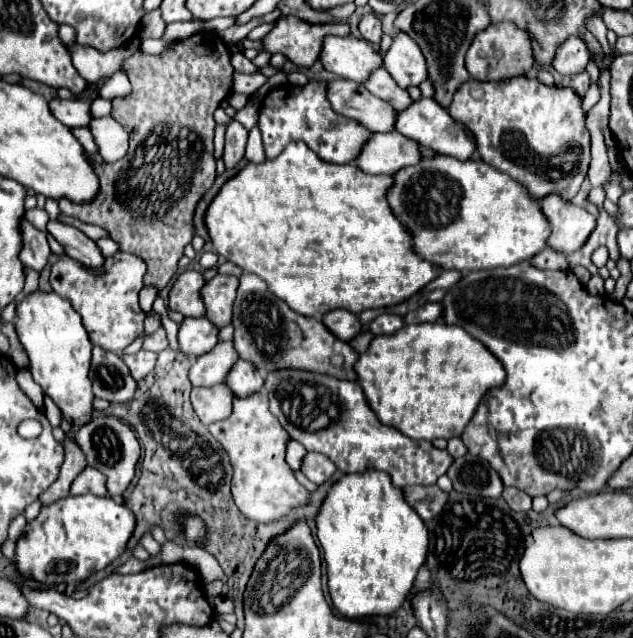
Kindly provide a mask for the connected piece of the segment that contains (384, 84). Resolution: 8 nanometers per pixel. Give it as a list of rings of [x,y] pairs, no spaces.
[[[376,68],[374,72],[370,72],[368,80],[364,82],[364,86],[378,98],[386,100],[394,110],[404,110],[410,106],[410,96],[406,90],[402,90],[394,80],[392,76],[386,72],[386,68]]]

